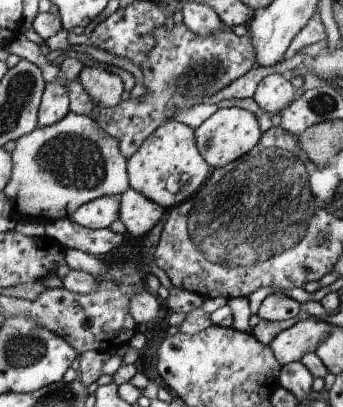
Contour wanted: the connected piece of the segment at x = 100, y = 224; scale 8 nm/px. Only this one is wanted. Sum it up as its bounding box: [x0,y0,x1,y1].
[71,195,122,229]

